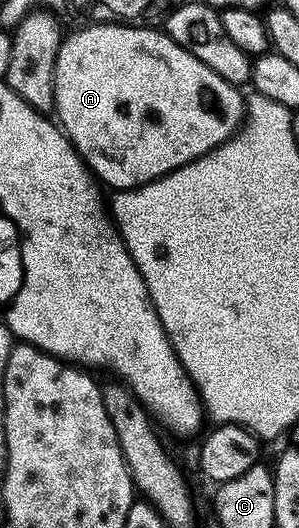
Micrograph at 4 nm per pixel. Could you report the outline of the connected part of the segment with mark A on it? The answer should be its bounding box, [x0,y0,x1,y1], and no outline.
[54,22,246,193]

